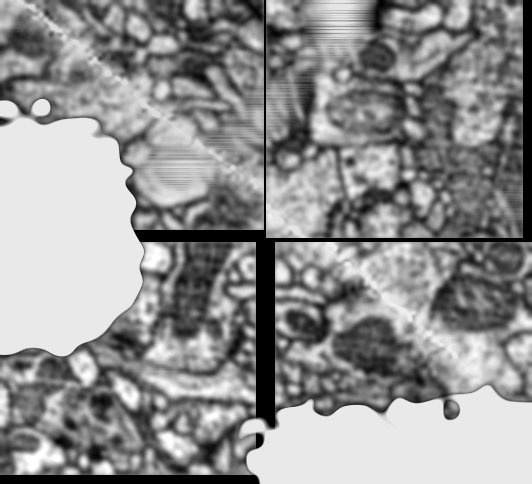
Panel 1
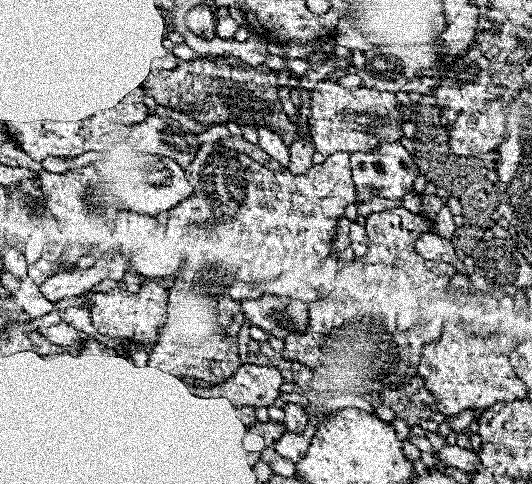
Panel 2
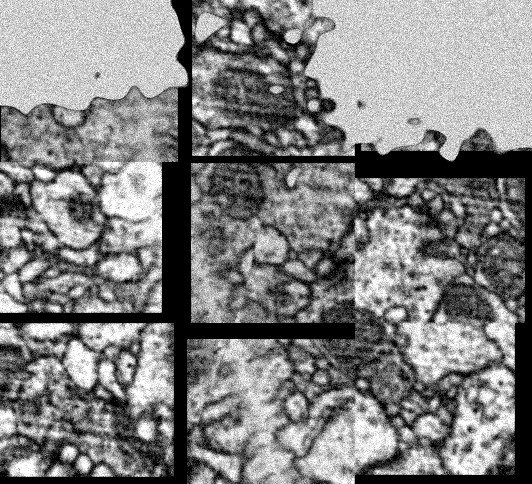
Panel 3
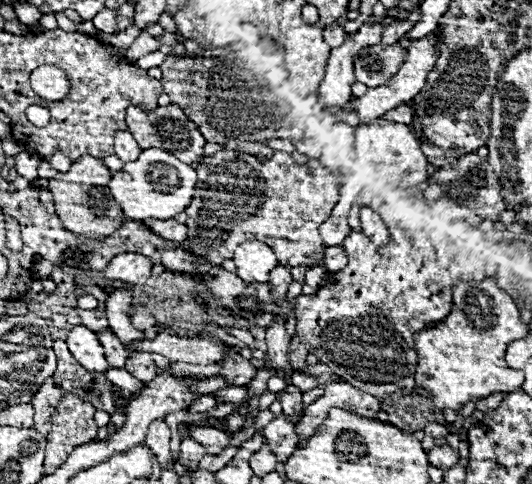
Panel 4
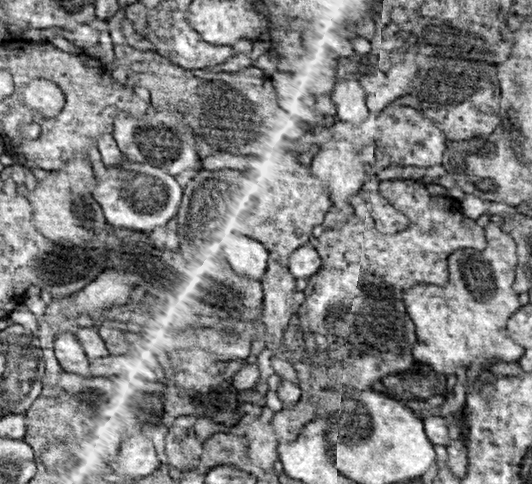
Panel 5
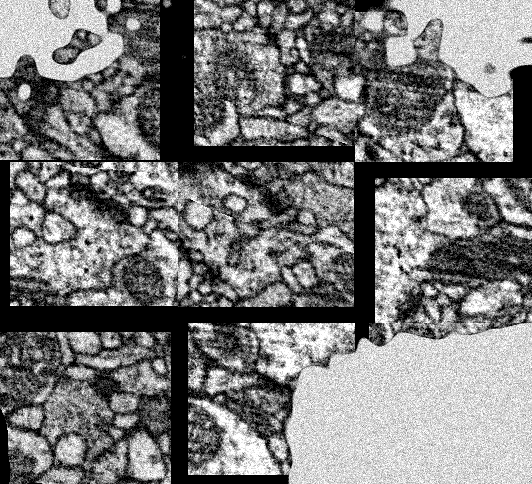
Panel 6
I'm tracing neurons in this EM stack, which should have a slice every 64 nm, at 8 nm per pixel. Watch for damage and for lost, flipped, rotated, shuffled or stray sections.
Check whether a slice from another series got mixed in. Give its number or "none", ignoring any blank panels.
none

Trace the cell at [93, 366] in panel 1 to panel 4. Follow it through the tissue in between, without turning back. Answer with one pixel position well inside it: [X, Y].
[84, 344]

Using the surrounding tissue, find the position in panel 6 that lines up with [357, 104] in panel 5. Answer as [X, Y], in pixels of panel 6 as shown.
[353, 78]

